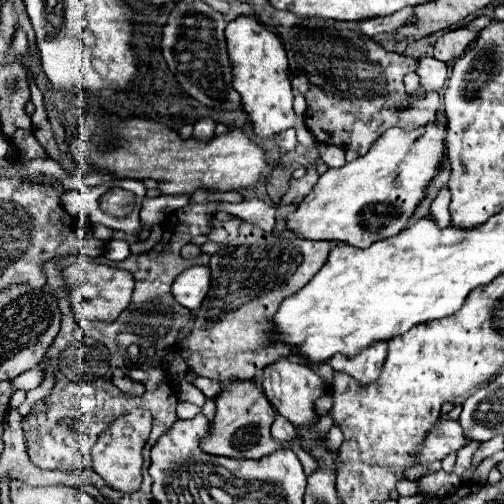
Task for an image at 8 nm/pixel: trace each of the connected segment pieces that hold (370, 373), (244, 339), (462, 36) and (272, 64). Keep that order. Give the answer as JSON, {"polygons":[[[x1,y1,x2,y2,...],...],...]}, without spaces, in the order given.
{"polygons":[[[374,343,370,351,356,355,354,359,350,359,350,363,346,363,346,359,334,359,330,361,330,367,336,373,346,373,354,377,360,385,366,387,378,379,378,375,382,373,384,361,386,361,386,343]],[[242,223,240,235,228,243,228,247,220,249,210,257,210,269,212,269,212,283,210,291,202,303,202,307,196,311,196,321,190,331,190,335,178,345,180,355,186,359,188,369,196,373,196,377,208,377,214,381,224,383,226,379,254,379,256,371,262,371,268,363,278,361,280,357,292,355,292,351,282,343,272,343,268,337,272,337,272,317,282,303,282,299,294,295,300,291,326,263,330,249,338,243,326,243,326,241,308,241,300,237,288,237,288,233,262,233,262,229]],[[478,17,474,21,470,21,468,25,454,29,442,37,438,37,436,45,434,45,434,57,438,61,444,63,452,63,456,59,460,59,464,55,464,51,470,47,470,43,474,43,474,39,478,37,478,33,488,27,492,21,488,17]],[[238,17,226,27,228,57,232,63,232,85,240,93,242,109,248,115,252,131,260,139,268,139,284,129,294,127,298,131,298,143,306,149,316,147,314,135,304,125,302,117,293,110,294,90,288,73,288,59,284,47,270,29,258,23,256,17]]]}

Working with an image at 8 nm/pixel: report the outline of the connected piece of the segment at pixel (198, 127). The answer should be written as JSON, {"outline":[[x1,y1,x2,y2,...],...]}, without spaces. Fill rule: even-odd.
{"outline":[[200,119,196,125,194,125,194,131,192,131,194,139,202,139,204,143,210,141,214,137,214,121,212,119]]}

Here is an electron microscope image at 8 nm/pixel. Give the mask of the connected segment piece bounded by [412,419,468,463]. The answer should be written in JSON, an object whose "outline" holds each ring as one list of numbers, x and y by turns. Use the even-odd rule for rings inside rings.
{"outline":[[438,421,436,427,426,435,424,447,414,451,412,455,416,457,416,463,430,463,430,461,440,461,448,453,458,451,466,445,468,441,462,435,462,427,458,427,458,421]]}

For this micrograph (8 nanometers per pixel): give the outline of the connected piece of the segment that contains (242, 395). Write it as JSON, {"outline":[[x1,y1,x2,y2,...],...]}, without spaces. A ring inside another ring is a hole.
{"outline":[[252,381,228,383,228,387,216,399,216,417,210,423,210,431,200,439,200,449,210,455,234,457,234,459,260,459,276,449,284,449,284,441,274,441,270,425,276,417,274,407,266,403,264,391]]}

